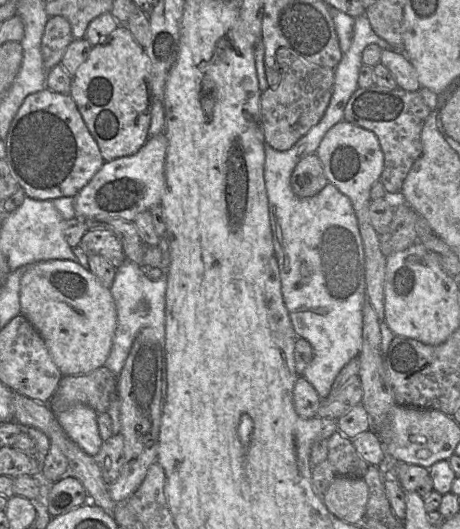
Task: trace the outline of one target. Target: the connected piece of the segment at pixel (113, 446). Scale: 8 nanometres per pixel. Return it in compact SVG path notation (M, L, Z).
M121 434L103 441L100 451L94 456L102 478L107 486L119 477L124 462L124 441Z

